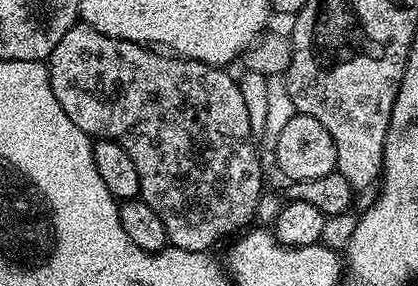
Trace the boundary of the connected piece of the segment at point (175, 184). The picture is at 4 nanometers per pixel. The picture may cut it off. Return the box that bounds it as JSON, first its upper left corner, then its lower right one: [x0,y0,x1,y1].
[48,22,264,253]

